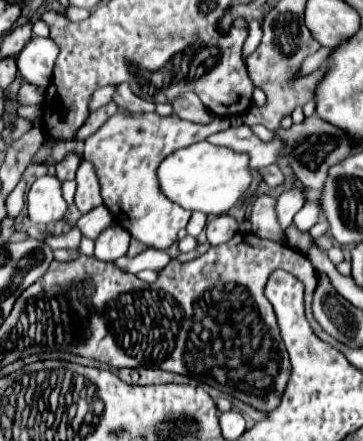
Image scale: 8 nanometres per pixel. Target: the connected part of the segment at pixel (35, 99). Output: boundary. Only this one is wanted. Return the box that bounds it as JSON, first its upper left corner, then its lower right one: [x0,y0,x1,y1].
[17,81,43,105]

